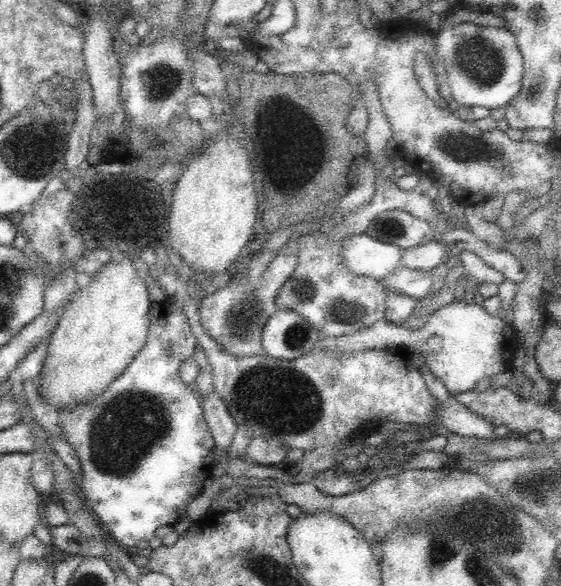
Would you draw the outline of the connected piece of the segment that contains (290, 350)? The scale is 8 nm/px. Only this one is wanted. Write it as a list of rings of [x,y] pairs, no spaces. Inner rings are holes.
[[[276,309],[263,332],[264,353],[274,359],[298,359],[321,341],[321,332],[302,315],[290,309]]]

